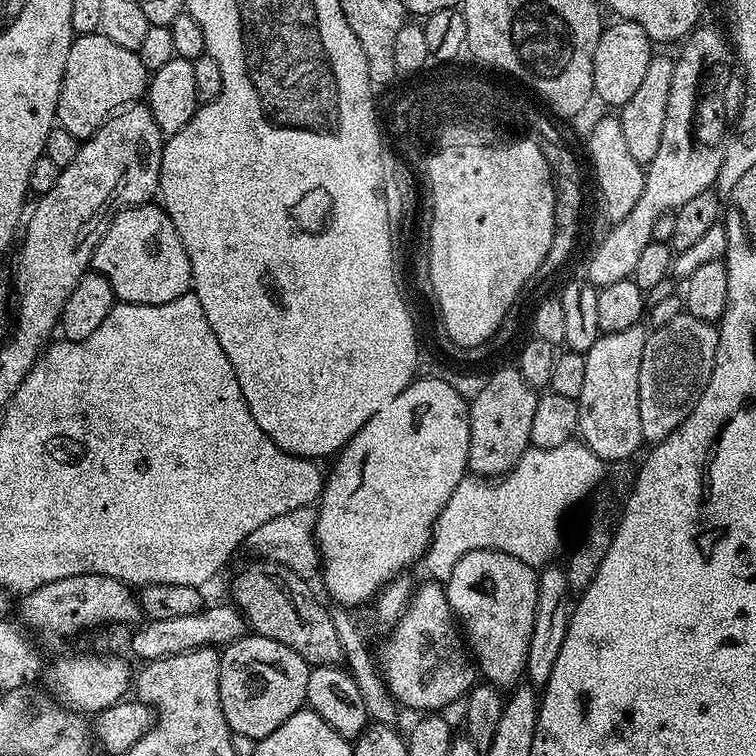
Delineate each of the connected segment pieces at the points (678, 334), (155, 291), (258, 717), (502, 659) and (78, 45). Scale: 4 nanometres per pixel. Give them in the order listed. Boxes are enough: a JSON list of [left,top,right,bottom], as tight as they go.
[[638,314,719,446],[90,202,192,306],[220,634,310,742],[446,550,538,690],[56,32,150,142]]

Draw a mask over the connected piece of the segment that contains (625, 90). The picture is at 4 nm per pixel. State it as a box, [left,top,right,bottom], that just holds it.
[592,19,654,110]

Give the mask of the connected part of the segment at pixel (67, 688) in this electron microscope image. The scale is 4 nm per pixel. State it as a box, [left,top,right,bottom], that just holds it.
[43,656,134,714]

